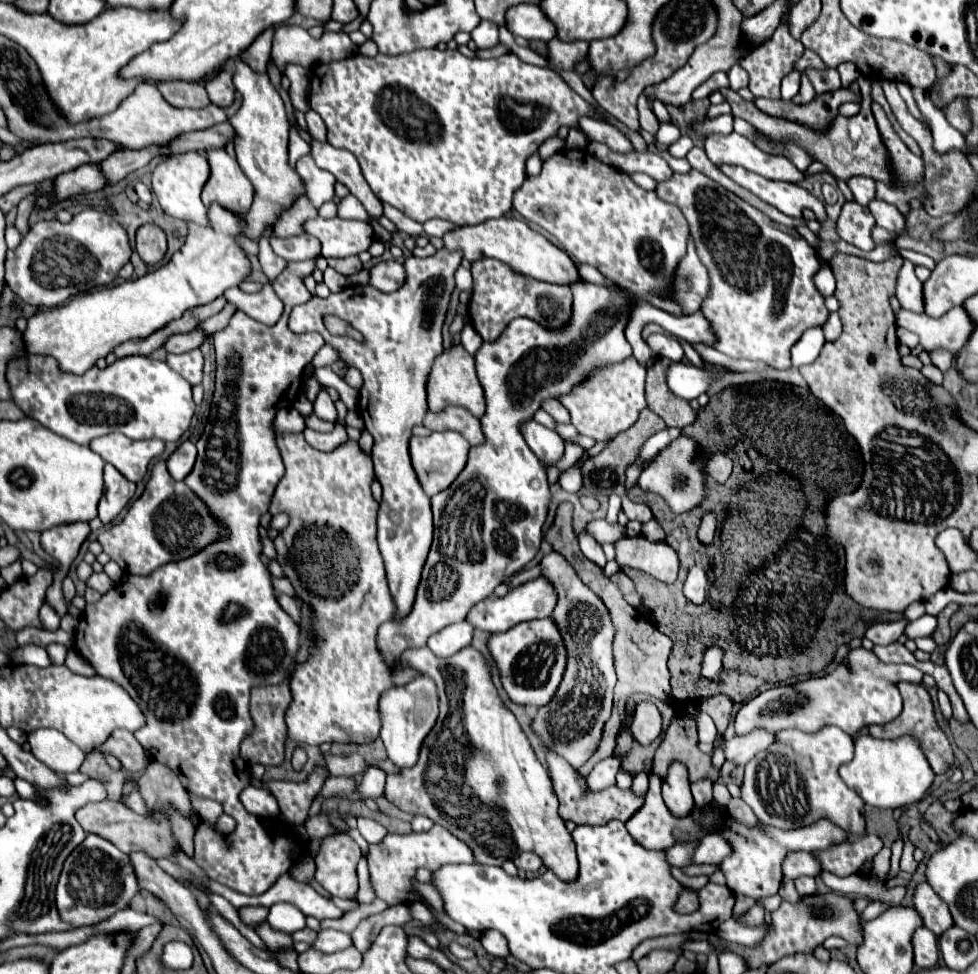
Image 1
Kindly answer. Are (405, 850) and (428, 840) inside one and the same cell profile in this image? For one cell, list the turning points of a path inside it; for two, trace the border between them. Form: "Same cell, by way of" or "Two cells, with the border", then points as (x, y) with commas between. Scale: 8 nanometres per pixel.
Same cell, by way of (419, 840)

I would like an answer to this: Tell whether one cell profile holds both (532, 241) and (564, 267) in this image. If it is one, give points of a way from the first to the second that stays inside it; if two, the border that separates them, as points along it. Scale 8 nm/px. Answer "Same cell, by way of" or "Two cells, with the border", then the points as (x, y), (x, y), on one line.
Same cell, by way of (543, 255), (565, 264)

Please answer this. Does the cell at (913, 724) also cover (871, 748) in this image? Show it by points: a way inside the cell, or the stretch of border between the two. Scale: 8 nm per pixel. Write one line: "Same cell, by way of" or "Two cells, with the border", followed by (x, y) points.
Two cells, with the border (870, 734), (877, 739), (888, 740), (897, 740), (904, 736), (911, 736), (922, 749), (931, 769), (936, 774)

